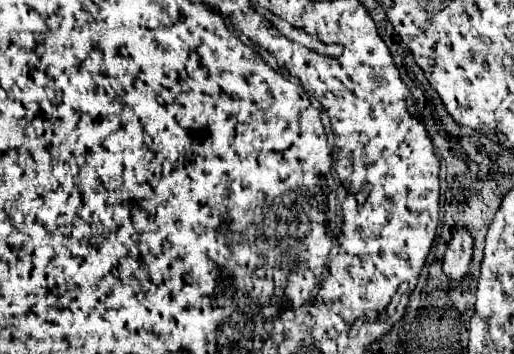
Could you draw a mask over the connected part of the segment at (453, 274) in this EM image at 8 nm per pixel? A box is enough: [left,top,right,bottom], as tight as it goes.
[442,228,474,280]

